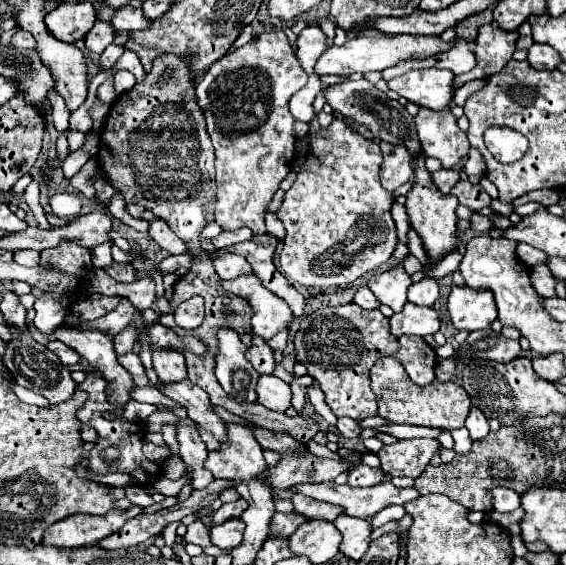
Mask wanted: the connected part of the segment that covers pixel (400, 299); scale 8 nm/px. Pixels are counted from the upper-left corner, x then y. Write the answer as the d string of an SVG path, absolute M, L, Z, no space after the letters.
M394 266L386 272L374 274L368 280L368 288L374 292L374 296L390 306L394 312L400 312L402 306L406 304L406 290L412 284L410 276L406 274L406 270L400 266Z

